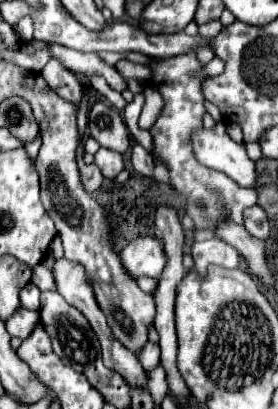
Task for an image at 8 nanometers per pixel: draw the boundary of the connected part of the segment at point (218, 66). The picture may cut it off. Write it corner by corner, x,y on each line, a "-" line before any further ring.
215,57
209,63
207,63
204,69
197,73
203,76
216,76
223,72
225,64
222,60

